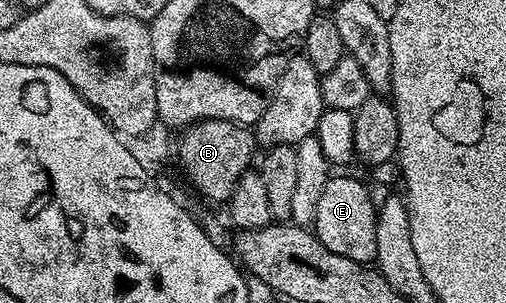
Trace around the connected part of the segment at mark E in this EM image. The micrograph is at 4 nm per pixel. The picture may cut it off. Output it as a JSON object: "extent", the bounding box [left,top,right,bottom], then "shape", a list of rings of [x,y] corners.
{"extent":[312,176,376,263],"shape":[[[331,176],[326,184],[317,190],[320,203],[316,203],[316,215],[312,222],[315,237],[328,247],[328,251],[336,251],[344,259],[352,259],[363,263],[374,261],[376,255],[376,204],[370,197],[370,189],[362,186],[354,177]]]}

